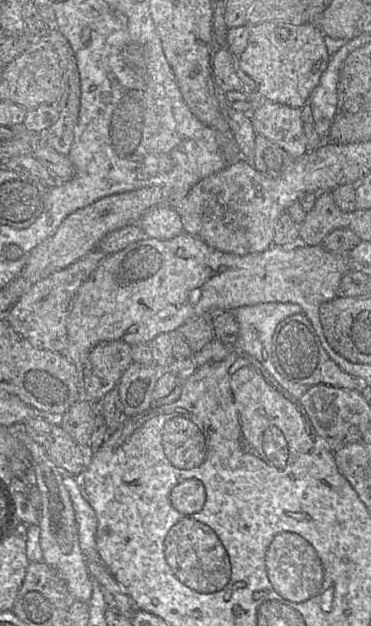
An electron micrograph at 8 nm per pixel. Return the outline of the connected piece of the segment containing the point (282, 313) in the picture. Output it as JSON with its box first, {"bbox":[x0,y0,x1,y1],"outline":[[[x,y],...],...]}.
{"bbox":[234,302,308,398],"outline":[[[270,302],[261,303],[254,306],[241,306],[234,309],[234,316],[239,324],[239,336],[234,344],[235,349],[247,353],[258,360],[268,373],[291,395],[300,398],[307,390],[308,386],[291,382],[278,373],[272,362],[272,338],[277,325],[289,316],[303,312],[298,304]]]}

